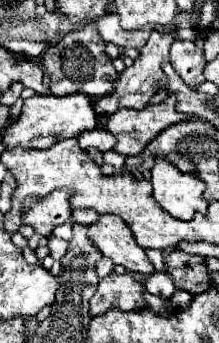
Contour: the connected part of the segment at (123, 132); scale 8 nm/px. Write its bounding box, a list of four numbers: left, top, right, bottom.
[106,97,188,155]

